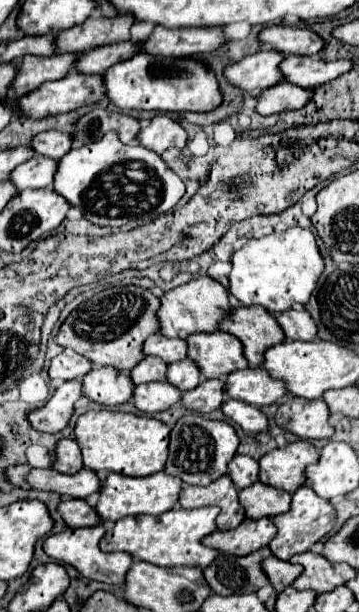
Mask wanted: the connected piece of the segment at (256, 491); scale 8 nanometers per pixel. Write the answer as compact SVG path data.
M261 481L253 483L251 487L245 487L239 493L239 501L245 509L245 515L251 519L261 519L261 517L275 517L279 513L289 511L291 507L291 493L265 485Z

